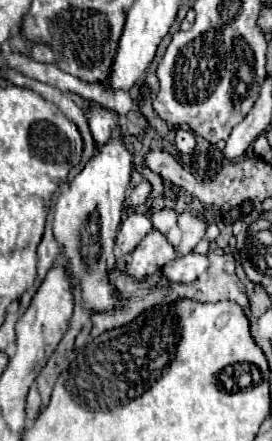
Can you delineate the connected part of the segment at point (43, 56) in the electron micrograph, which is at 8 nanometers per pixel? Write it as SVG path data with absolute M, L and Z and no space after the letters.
M36 44L36 46L32 48L32 56L34 56L34 60L38 60L38 62L54 64L54 54L52 54L52 50L50 50L46 44Z

